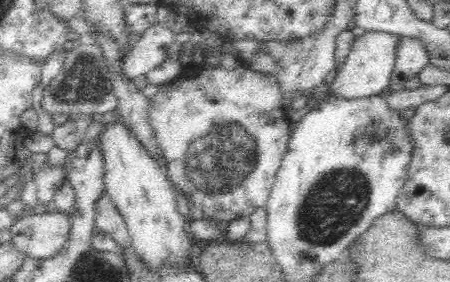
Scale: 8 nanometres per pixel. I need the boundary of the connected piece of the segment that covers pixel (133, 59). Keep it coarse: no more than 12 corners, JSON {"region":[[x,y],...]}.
{"region":[[154,24],[126,54],[132,78],[169,59],[174,33]]}

